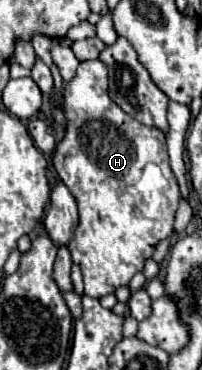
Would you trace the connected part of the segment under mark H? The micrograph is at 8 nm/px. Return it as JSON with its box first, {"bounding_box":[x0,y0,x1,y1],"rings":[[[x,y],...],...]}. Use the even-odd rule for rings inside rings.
{"bounding_box":[52,59,180,299],"rings":[[[100,59],[82,61],[74,79],[64,85],[62,111],[68,121],[62,141],[52,153],[54,169],[78,203],[80,221],[68,249],[72,263],[76,263],[84,277],[84,293],[100,299],[128,285],[132,275],[144,269],[144,261],[152,257],[158,241],[168,239],[174,231],[174,213],[178,209],[180,189],[168,163],[166,139],[162,129],[138,123],[132,115],[122,111],[108,95],[108,69]]]}

